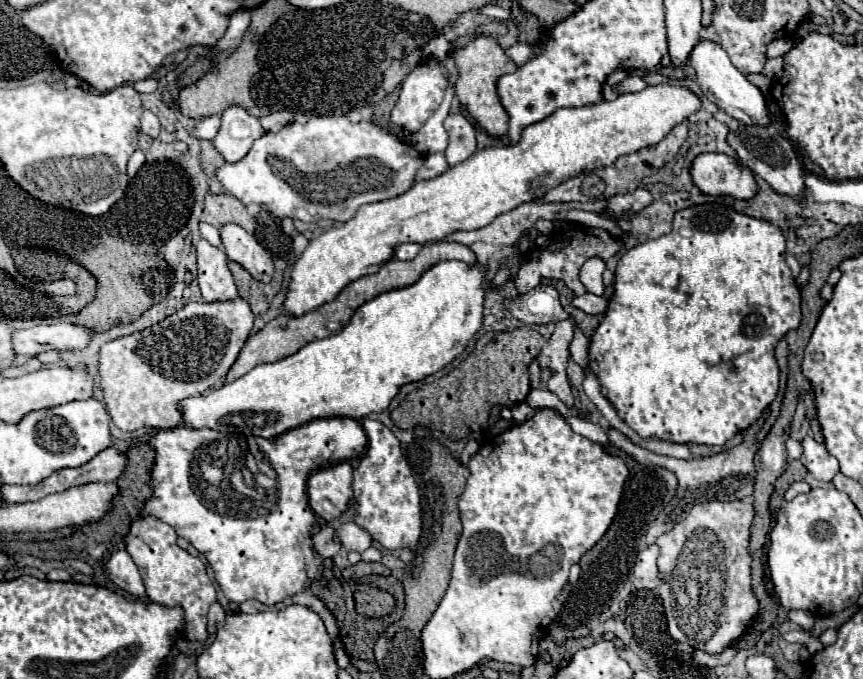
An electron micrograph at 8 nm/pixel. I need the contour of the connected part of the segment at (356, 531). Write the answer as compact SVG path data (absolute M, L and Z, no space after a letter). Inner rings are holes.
M344 522L344 524L336 530L336 540L338 540L348 552L364 552L366 548L372 546L370 536L366 536L366 532L362 532L362 528L358 528L354 522Z

